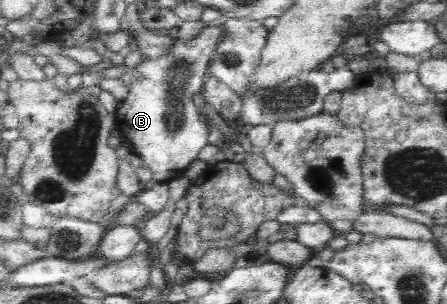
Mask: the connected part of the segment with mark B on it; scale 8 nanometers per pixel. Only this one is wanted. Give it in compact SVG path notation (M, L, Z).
M207 26L200 35L188 43L176 41L170 55L158 58L145 57L133 72L140 80L131 83L127 98L122 101L116 110L115 127L123 140L130 143L132 152L136 153L152 172L155 182L166 183L174 178L181 178L185 169L198 159L198 155L205 152L208 142L208 127L205 120L200 116L196 105L192 102L192 95L203 88L209 71L212 53L223 39L221 27Z

